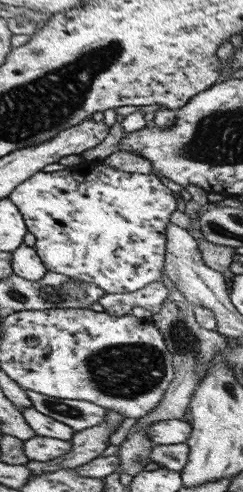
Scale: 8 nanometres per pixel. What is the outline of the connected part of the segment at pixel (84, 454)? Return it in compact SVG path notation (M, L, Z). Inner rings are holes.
M105 409L105 422L74 431L68 452L45 462L30 460L24 465L29 468L31 476L43 472L55 472L57 468L77 468L95 457L99 457L107 448L109 436L121 424L125 416Z

